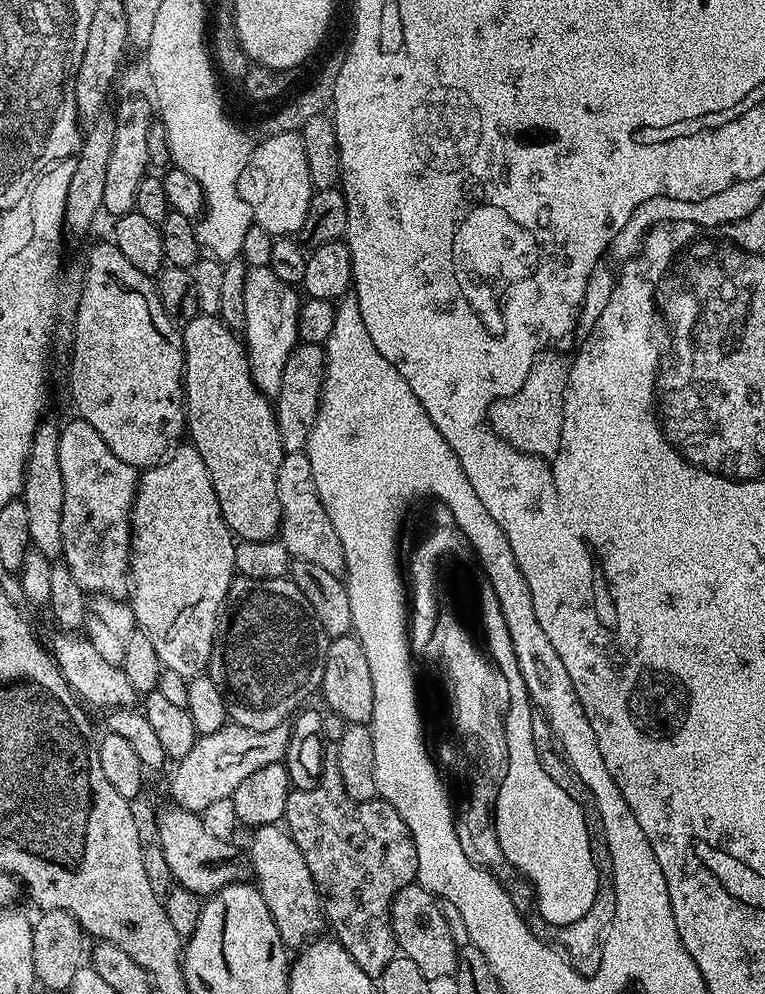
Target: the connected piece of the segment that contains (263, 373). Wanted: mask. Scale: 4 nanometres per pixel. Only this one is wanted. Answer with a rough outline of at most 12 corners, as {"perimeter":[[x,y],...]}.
{"perimeter":[[271,268],[246,278],[252,380],[275,398],[301,297]]}

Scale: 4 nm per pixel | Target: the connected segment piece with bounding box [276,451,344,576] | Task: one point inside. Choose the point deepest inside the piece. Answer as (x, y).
(305, 528)

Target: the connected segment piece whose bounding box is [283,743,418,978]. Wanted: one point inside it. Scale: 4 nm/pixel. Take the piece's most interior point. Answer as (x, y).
(360, 854)

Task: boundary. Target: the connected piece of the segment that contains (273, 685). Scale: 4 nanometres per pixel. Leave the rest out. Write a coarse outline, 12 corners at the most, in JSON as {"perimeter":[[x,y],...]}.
{"perimeter":[[237,575],[206,669],[229,721],[285,723],[329,639],[290,578]]}

